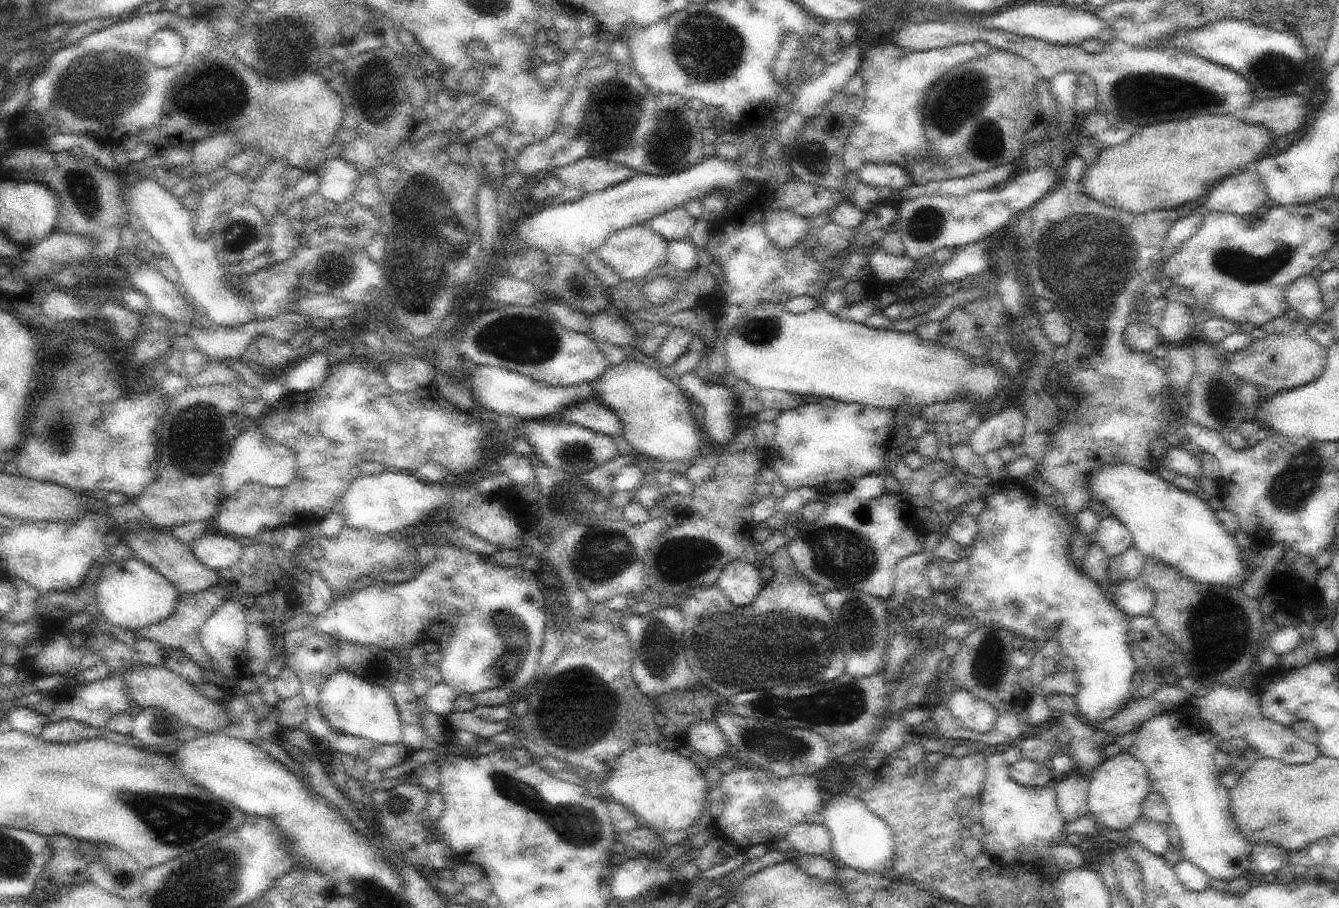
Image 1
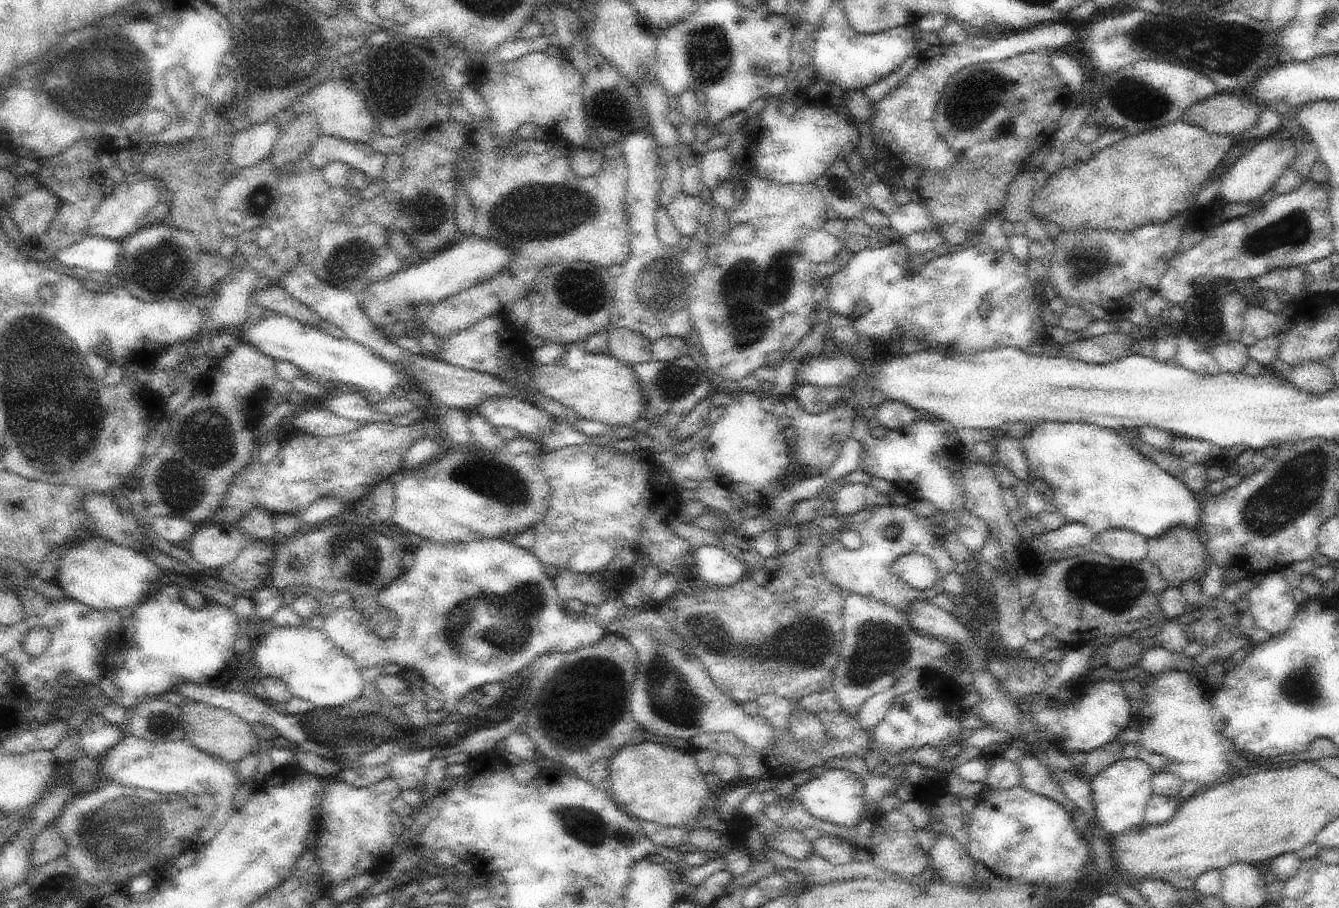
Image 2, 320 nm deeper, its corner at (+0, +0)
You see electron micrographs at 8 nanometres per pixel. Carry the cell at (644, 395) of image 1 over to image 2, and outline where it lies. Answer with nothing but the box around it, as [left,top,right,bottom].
[529,341,647,428]

